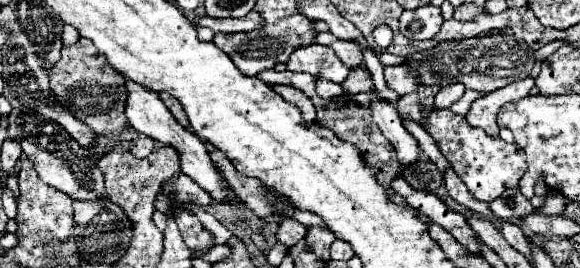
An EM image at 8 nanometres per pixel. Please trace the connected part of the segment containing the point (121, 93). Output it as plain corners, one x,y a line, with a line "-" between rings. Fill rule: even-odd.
79,39
77,45
63,47
61,61
53,69
49,69
49,81
61,105
67,111
71,111
79,121
87,123
95,133
117,139
119,133
123,133
123,129
131,127
125,117
125,77
107,63
103,53
99,53
99,49
91,45
91,41

